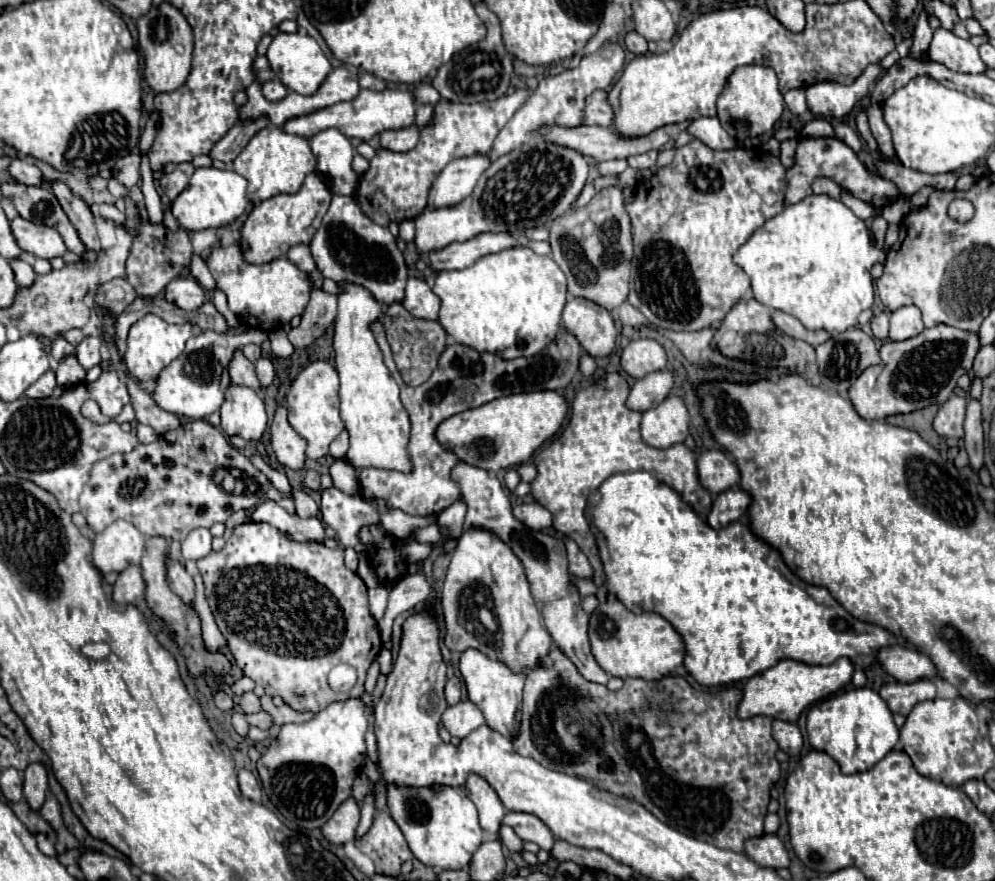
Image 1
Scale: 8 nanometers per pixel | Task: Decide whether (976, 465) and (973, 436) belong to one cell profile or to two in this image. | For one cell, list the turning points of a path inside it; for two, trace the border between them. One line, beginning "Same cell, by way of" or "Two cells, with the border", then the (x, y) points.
Same cell, by way of (973, 454)

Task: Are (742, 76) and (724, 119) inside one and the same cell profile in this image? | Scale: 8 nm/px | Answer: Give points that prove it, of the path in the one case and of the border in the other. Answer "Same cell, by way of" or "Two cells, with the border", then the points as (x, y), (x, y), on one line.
Same cell, by way of (720, 110)

